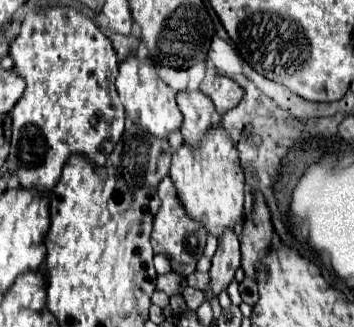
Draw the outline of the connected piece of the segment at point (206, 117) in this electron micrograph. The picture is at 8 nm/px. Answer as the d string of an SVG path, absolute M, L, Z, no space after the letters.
M203 91L177 93L177 105L183 113L183 125L181 125L183 139L193 145L193 141L199 141L203 133L209 129L215 105Z

